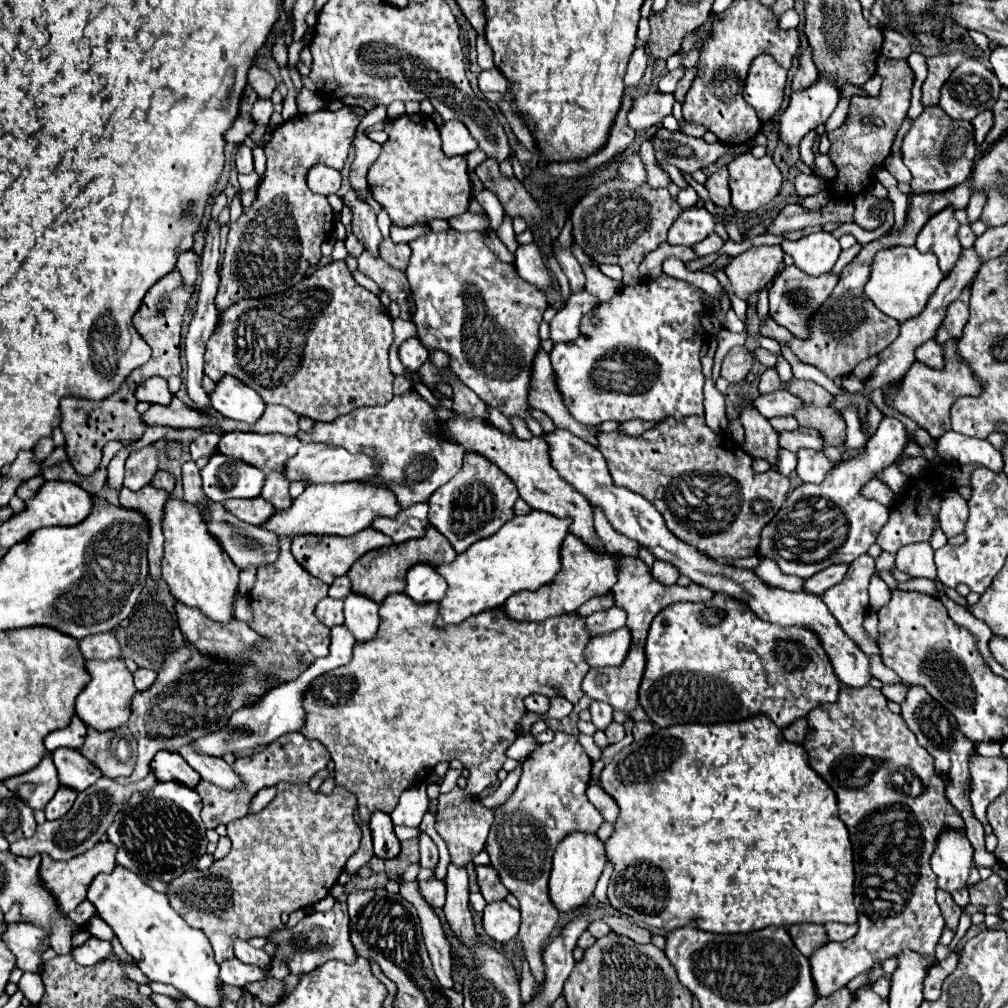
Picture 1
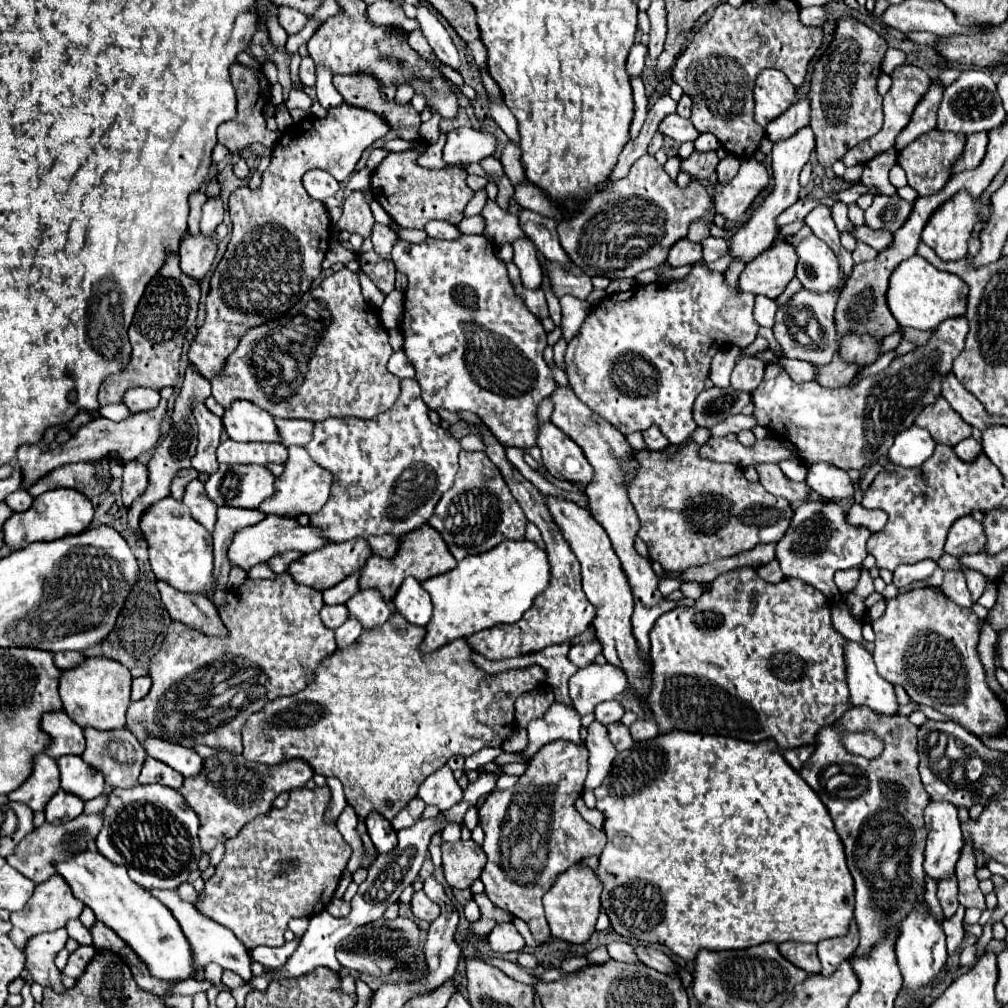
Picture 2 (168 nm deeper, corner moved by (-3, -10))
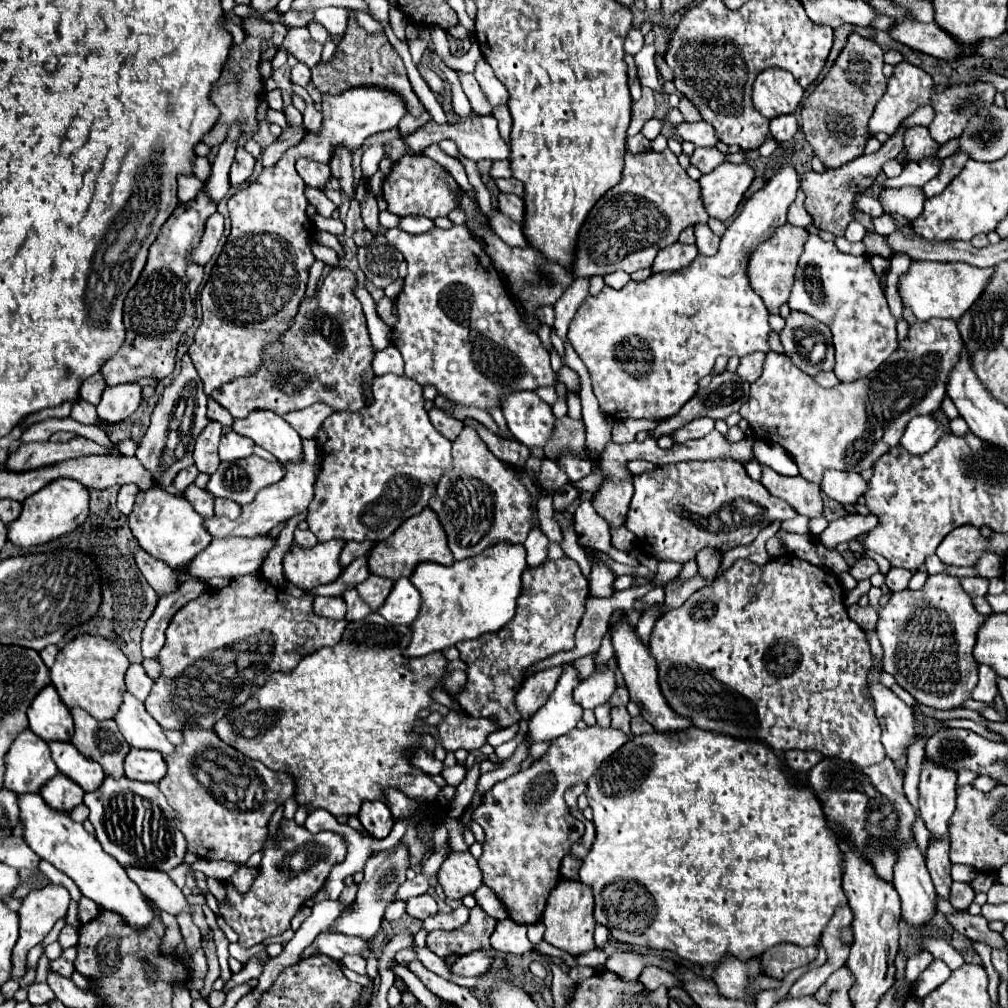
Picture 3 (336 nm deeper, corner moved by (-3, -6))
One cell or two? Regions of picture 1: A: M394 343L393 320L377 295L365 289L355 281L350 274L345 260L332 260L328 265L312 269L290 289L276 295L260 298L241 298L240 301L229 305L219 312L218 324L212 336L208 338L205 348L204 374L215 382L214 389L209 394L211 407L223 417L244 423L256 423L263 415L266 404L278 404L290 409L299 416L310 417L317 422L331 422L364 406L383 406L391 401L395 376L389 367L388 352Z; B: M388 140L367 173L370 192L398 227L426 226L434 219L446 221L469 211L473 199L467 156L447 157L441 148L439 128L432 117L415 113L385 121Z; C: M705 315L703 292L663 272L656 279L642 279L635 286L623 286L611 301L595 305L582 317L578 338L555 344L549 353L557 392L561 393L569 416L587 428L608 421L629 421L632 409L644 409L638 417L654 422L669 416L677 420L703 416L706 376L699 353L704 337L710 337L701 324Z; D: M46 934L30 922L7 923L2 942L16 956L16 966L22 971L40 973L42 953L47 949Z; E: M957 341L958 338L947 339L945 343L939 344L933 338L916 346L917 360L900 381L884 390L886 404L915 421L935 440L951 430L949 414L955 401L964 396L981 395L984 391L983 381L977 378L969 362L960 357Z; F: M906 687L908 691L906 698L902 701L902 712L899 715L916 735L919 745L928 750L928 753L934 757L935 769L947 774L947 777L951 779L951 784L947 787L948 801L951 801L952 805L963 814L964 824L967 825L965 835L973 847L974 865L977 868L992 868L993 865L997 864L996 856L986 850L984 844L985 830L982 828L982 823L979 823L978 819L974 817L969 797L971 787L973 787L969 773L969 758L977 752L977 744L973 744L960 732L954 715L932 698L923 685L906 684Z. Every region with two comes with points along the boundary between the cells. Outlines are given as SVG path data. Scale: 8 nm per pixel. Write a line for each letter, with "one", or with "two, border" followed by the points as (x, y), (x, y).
A: two, border (215, 382), (224, 374), (232, 374), (250, 386), (265, 404)
B: one
C: one
D: one
E: two, border (941, 344), (942, 366), (934, 368), (925, 362), (917, 360)
F: one

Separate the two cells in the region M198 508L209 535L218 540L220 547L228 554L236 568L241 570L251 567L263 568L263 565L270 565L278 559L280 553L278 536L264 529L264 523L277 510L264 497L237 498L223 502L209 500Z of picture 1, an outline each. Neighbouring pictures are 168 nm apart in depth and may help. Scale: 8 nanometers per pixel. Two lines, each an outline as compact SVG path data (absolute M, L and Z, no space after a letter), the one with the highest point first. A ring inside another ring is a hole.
M262 496L251 499L232 499L223 501L223 505L228 512L233 513L241 521L251 523L251 525L264 526L269 517L277 510L272 503Z
M209 500L198 508L209 535L218 540L220 547L228 554L236 568L241 570L251 567L263 568L263 565L270 565L278 559L279 540L275 533L264 529L264 526L251 525L251 523L241 521L233 513L228 512L223 502Z

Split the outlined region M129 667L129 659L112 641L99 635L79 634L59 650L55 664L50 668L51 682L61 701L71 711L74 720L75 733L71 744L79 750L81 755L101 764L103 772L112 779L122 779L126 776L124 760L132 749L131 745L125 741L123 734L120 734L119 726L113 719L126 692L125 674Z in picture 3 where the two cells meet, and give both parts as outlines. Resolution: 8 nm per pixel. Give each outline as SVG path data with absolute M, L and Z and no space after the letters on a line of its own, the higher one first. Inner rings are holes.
M79 634L59 650L55 664L50 668L51 682L69 710L79 707L95 719L113 719L126 692L125 674L129 667L129 659L112 641L99 635Z
M79 707L70 711L75 725L71 744L81 755L101 764L106 776L112 779L125 777L124 760L132 747L120 734L117 722L114 719L95 719Z

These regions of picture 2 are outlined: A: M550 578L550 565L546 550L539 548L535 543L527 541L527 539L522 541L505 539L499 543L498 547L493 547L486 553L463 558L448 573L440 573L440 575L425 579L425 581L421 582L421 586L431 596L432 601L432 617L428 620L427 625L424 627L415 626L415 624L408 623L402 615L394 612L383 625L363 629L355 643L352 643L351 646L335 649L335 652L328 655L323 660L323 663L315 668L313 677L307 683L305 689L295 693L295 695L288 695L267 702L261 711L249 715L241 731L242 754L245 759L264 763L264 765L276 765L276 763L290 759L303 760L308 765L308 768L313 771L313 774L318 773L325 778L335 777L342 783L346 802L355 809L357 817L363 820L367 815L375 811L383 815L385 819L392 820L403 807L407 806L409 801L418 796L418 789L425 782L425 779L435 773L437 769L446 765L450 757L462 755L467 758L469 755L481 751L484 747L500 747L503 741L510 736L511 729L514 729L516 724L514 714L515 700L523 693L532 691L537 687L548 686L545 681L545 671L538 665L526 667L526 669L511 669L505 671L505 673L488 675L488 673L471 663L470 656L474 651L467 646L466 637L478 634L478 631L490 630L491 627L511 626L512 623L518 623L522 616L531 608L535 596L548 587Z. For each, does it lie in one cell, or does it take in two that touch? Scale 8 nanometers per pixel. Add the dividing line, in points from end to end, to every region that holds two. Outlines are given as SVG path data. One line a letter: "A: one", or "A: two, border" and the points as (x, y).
A: two, border (424, 627), (422, 639), (418, 645), (421, 653), (430, 653), (457, 638), (465, 638)

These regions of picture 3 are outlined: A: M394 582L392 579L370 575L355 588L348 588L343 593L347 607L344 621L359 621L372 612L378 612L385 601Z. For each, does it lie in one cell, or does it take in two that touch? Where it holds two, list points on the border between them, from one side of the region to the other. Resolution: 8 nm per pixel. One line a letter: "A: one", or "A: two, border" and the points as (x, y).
A: two, border (354, 588), (358, 596), (372, 611)

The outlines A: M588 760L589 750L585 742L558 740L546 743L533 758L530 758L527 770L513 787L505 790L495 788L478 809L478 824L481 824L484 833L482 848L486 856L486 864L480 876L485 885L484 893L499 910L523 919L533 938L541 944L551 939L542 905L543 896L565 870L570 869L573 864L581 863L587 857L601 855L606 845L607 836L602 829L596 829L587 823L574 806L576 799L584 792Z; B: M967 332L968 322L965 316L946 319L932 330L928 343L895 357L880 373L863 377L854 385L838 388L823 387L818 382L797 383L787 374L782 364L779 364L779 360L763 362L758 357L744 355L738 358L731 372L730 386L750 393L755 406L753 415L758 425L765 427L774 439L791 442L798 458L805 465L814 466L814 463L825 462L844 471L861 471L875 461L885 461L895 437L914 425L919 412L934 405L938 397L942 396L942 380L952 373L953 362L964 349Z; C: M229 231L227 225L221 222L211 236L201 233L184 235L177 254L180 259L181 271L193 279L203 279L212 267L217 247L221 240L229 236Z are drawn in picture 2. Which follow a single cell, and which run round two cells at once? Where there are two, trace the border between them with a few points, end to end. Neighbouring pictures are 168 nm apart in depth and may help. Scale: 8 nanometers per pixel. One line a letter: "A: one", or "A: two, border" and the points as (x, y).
A: one
B: two, border (766, 362), (762, 378), (750, 394)
C: one

